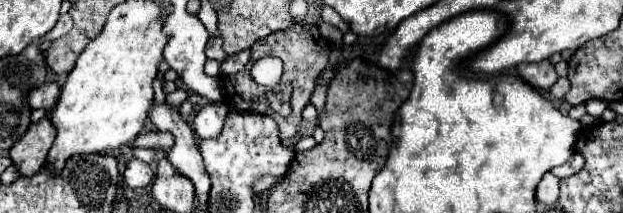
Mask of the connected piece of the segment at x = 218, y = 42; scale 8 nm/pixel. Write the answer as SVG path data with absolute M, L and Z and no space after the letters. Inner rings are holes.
M216 34L214 38L210 38L210 42L208 42L208 46L206 46L206 56L208 58L216 58L216 60L224 60L226 58L226 54L224 54L224 50L222 50L222 36L220 34Z

